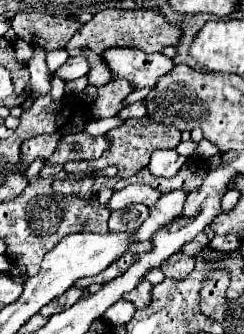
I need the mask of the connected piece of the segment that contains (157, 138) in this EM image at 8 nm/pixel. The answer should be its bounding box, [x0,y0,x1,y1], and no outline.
[63,119,181,177]

